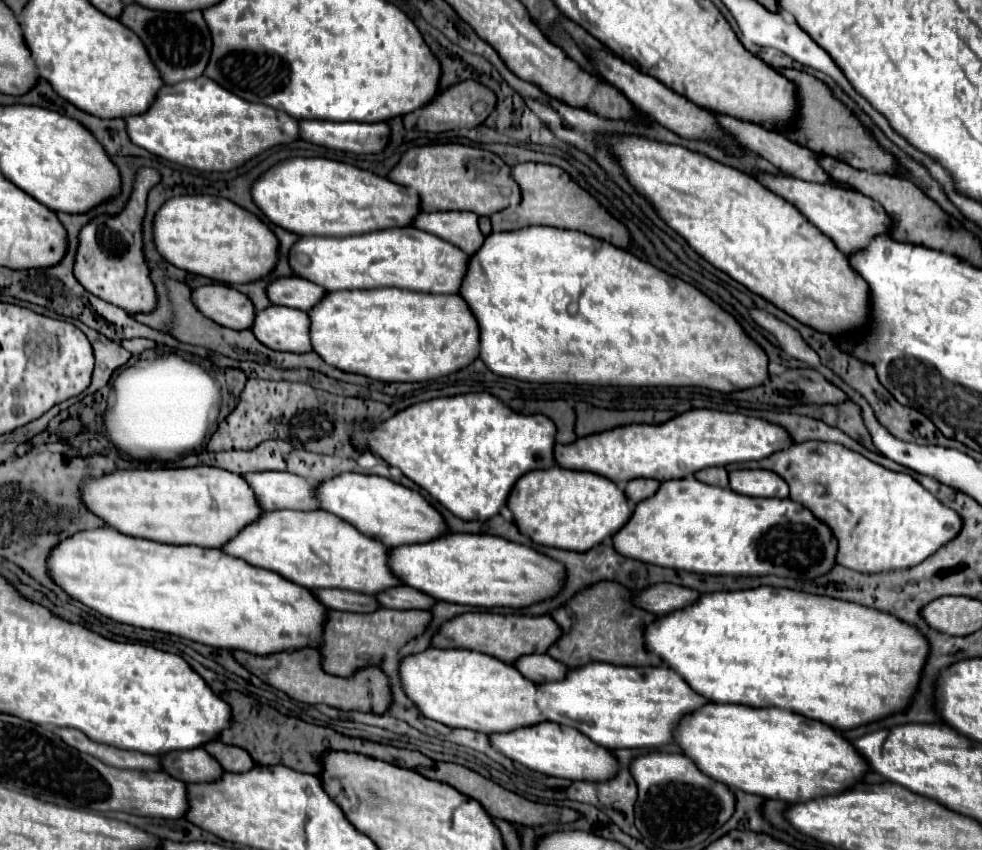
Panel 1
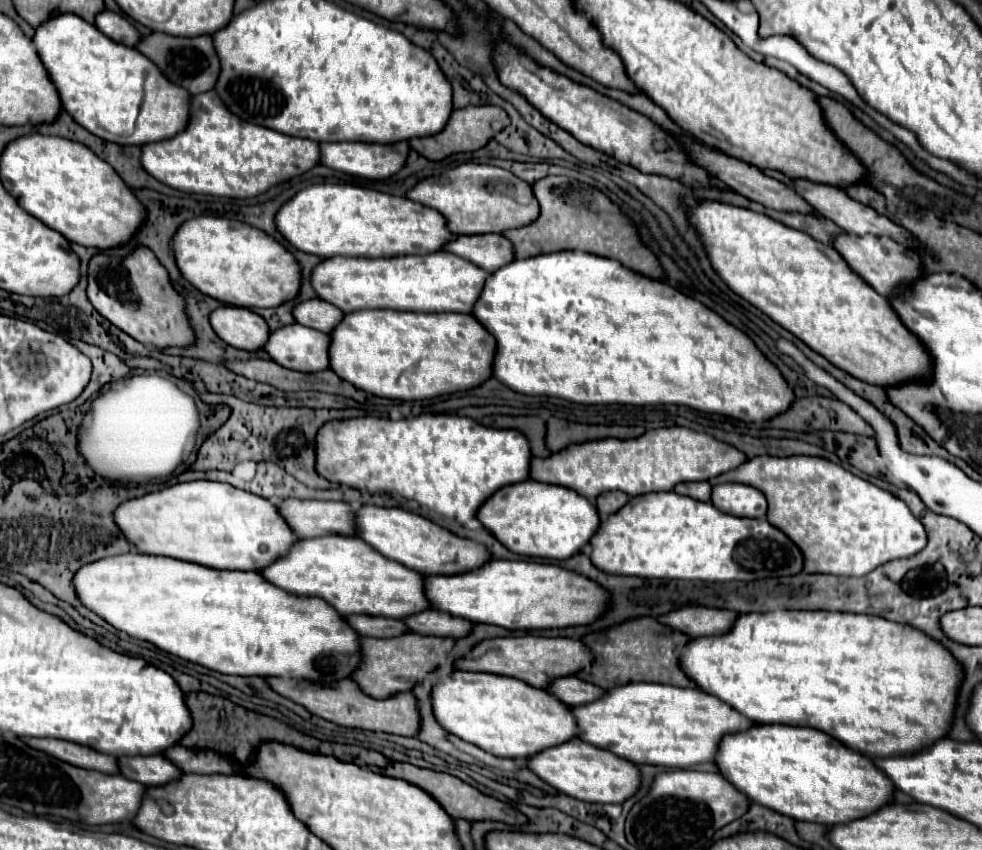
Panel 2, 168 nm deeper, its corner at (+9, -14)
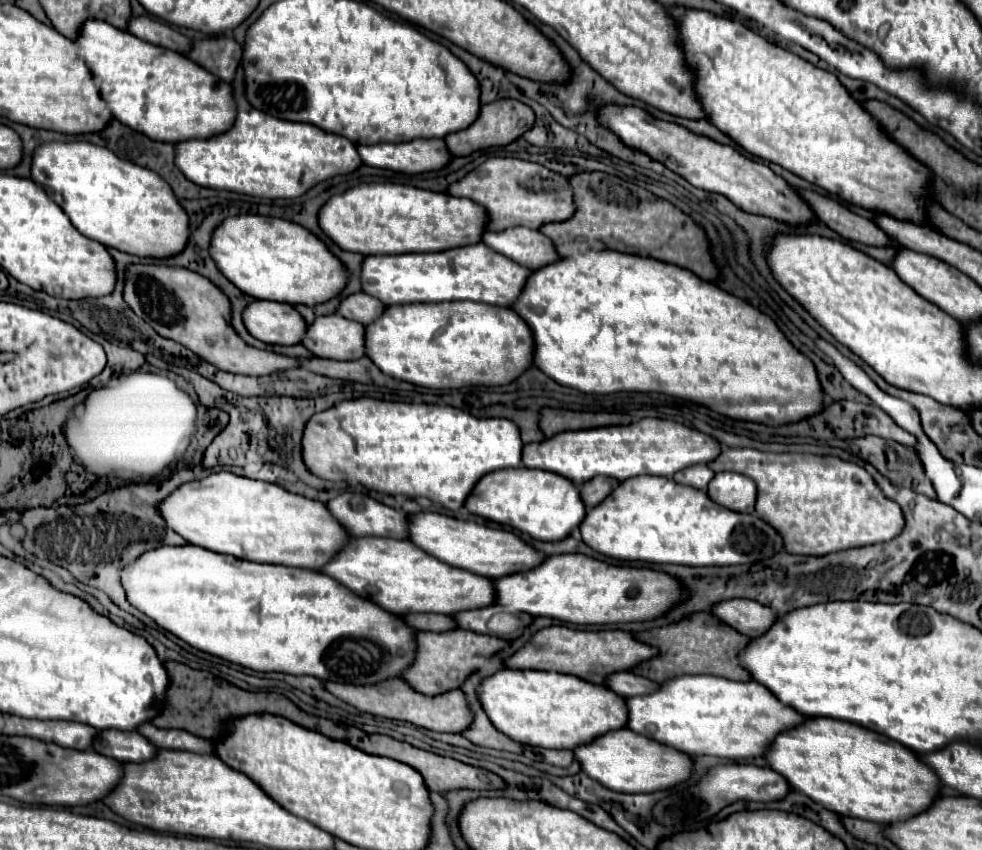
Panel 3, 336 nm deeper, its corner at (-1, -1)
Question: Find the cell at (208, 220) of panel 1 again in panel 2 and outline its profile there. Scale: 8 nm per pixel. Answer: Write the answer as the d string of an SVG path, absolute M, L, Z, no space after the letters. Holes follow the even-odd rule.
M196 216L174 232L170 250L180 274L202 294L240 308L274 308L294 298L300 288L296 258L266 232L238 220Z

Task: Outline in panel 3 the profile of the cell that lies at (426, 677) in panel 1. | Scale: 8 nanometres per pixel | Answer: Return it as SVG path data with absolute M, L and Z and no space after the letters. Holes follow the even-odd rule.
M502 669L492 677L484 679L480 685L480 701L490 717L490 721L510 739L534 745L534 747L548 747L548 749L576 749L576 745L592 743L596 737L626 727L628 713L626 713L626 699L614 693L604 685L594 685L574 675L562 673L542 673L542 671L516 671L516 669Z

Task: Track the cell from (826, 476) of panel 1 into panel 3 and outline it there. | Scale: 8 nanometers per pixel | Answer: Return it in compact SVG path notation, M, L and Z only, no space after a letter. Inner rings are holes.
M722 447L722 453L708 463L714 473L734 471L750 477L756 483L756 515L778 529L784 549L792 555L826 555L858 545L870 545L874 541L888 541L902 531L902 513L894 501L886 499L874 479L856 463L842 461L832 455L808 455L808 453L762 453L756 449Z

